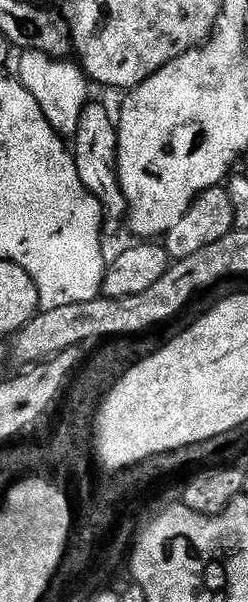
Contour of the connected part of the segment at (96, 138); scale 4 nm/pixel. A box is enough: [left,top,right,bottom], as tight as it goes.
[73,102,127,221]

